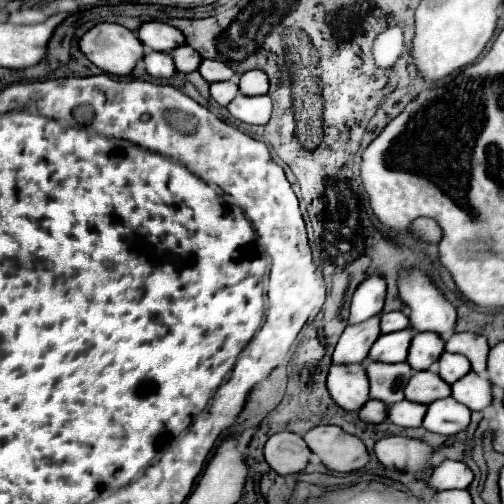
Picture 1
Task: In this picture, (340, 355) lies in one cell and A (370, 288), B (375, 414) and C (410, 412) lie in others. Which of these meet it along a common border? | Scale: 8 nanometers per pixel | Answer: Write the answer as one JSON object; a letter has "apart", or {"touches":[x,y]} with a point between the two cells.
{"A":{"touches":[364,320]},"B":"apart","C":"apart"}

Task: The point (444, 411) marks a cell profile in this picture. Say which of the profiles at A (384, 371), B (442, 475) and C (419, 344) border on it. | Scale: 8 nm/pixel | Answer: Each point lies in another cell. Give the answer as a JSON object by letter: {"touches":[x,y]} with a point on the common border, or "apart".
{"A":"apart","B":"apart","C":"apart"}

